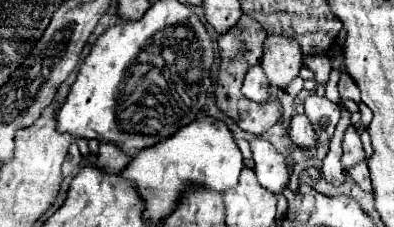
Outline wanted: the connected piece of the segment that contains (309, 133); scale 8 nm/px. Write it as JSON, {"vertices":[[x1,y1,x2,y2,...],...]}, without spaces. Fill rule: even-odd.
{"vertices":[[304,114,292,116,290,126,288,126,288,136,298,148,314,148,314,144,318,144,316,132]]}

